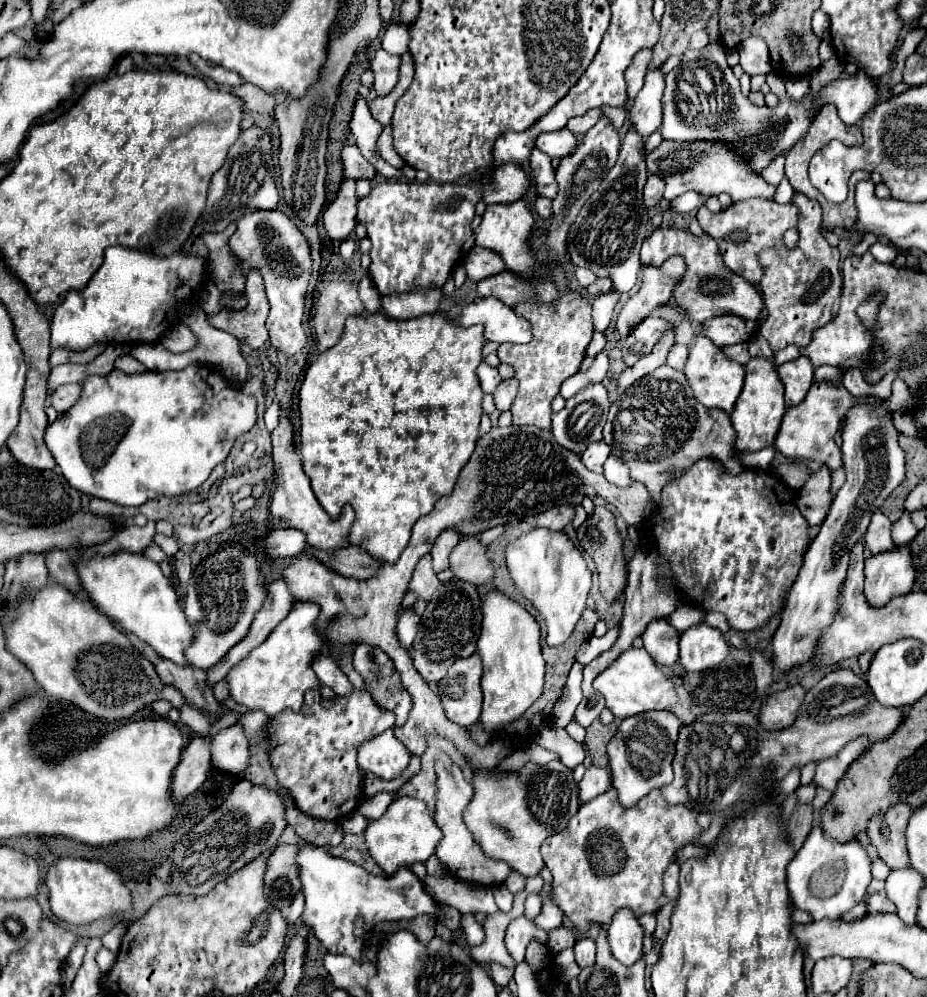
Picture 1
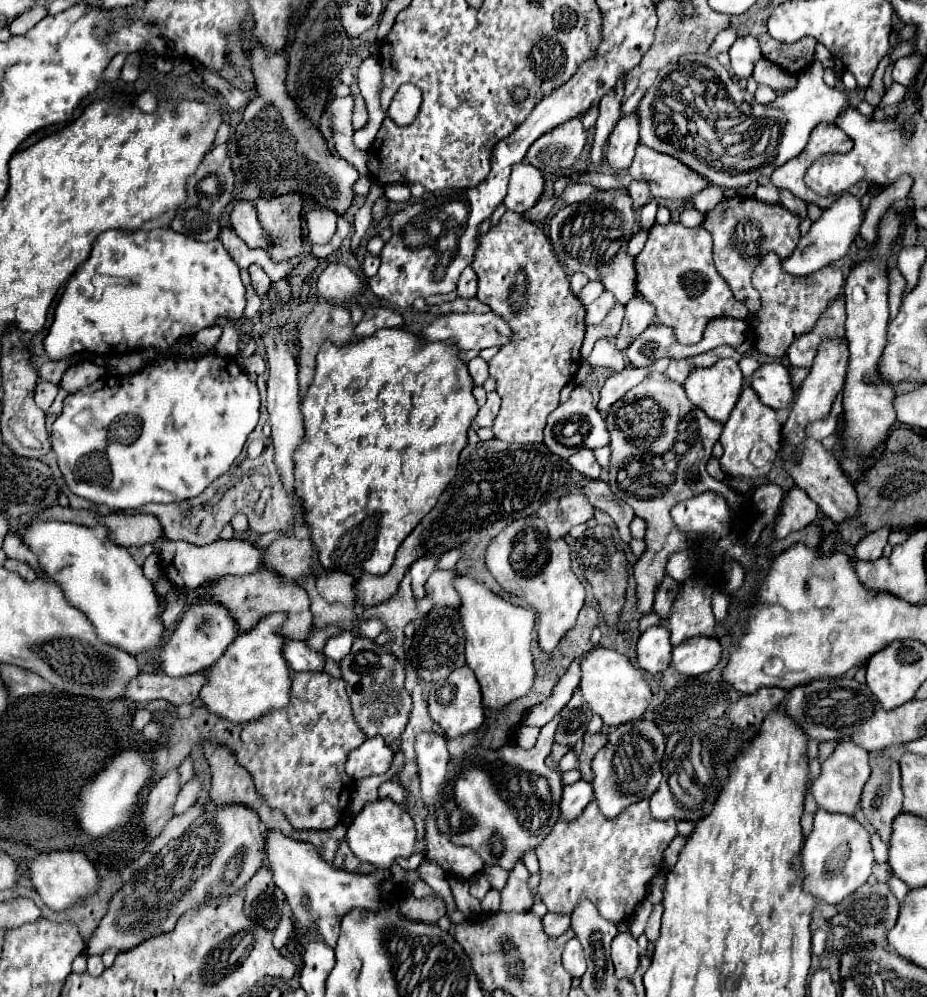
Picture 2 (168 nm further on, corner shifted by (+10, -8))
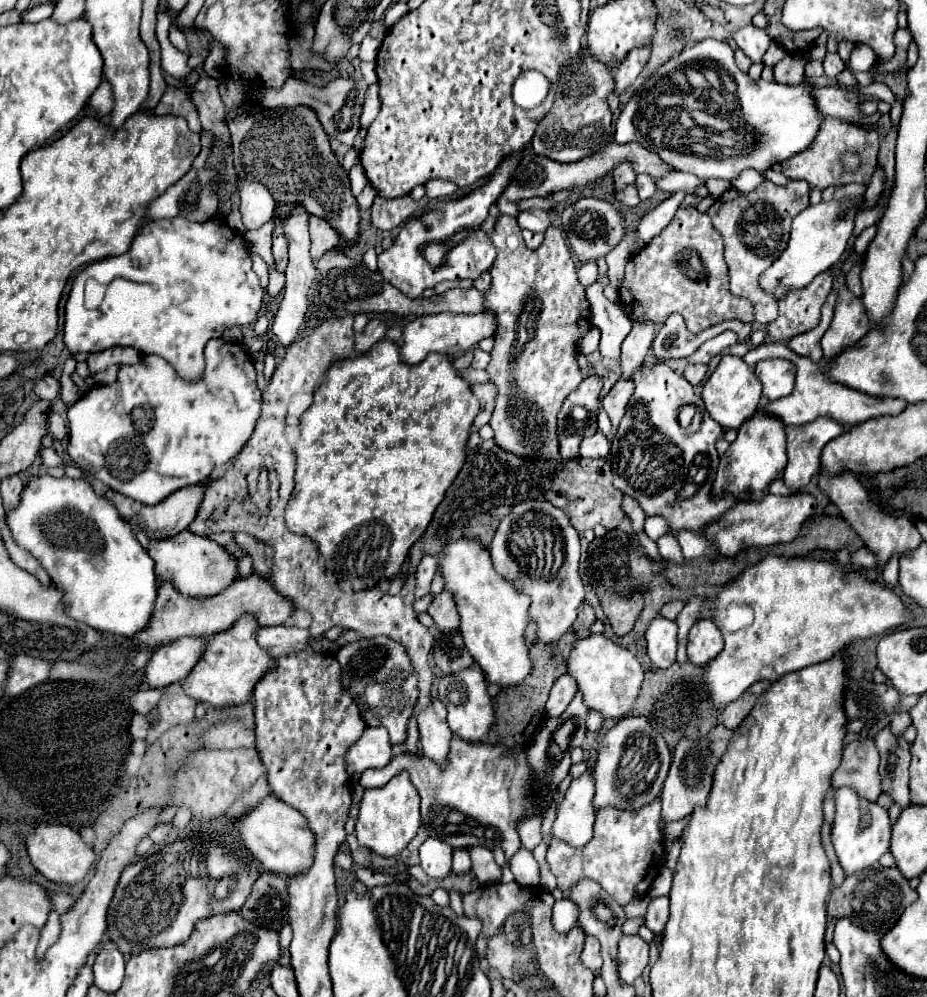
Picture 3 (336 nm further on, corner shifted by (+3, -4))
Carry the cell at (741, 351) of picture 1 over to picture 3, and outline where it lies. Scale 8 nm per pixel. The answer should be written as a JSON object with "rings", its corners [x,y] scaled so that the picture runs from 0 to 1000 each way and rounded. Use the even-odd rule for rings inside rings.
{"rings":[[[781,333],[781,335],[772,337],[772,339],[759,343],[759,345],[757,345],[757,347],[755,347],[755,349],[753,349],[744,359],[742,359],[742,363],[766,365],[766,361],[768,361],[770,357],[775,357],[779,351],[792,347],[794,343],[796,343],[796,337],[794,337],[792,333]]]}

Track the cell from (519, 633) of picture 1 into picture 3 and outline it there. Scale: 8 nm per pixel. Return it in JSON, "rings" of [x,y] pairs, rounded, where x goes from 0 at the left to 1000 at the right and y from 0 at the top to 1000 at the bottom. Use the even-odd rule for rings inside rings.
{"rings":[[[496,540],[494,544],[483,546],[475,572],[479,576],[481,590],[492,598],[501,646],[522,672],[524,682],[542,690],[561,688],[574,670],[570,648],[565,644],[565,632],[572,624],[572,600],[535,576],[526,550],[516,542]]]}

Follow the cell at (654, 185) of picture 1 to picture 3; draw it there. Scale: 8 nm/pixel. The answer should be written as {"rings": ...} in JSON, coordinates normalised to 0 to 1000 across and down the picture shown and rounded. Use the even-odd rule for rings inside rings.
{"rings":[[[688,175],[688,179],[686,179],[686,187],[688,187],[690,201],[699,201],[699,199],[703,199],[706,193],[708,193],[708,183],[706,183],[699,175]]]}

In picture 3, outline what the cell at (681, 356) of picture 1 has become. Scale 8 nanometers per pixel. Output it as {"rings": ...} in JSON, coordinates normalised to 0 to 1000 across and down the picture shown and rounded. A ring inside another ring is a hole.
{"rings":[[[742,365],[740,371],[738,371],[738,379],[740,379],[746,387],[753,387],[753,385],[759,381],[762,373],[764,373],[764,367],[762,367],[762,365]]]}

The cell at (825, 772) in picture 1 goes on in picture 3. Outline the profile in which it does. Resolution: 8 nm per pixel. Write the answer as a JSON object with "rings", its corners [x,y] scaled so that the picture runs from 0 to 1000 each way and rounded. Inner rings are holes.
{"rings":[[[941,740],[921,742],[910,750],[908,766],[898,778],[898,790],[919,790],[926,798],[945,804],[949,798],[949,758]]]}

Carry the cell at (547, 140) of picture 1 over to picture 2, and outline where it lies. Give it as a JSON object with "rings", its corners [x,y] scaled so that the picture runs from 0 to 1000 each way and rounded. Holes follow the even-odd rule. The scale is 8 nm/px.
{"rings":[[[622,116],[581,136],[571,148],[566,160],[586,173],[603,175],[605,171],[622,164],[631,144],[633,130],[627,122],[627,116]]]}

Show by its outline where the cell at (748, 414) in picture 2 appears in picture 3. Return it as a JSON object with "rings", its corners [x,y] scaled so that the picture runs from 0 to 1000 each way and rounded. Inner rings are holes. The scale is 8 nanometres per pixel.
{"rings":[[[813,413],[813,417],[809,417],[796,429],[796,439],[787,445],[785,453],[779,457],[770,481],[770,493],[772,495],[785,493],[796,502],[820,502],[828,495],[831,483],[844,479],[846,467],[848,467],[848,441],[844,421],[828,413]]]}

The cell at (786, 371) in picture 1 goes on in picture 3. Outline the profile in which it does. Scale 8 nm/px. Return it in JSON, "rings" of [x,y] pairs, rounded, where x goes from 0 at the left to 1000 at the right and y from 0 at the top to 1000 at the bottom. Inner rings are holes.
{"rings":[[[831,359],[831,361],[820,361],[816,365],[816,377],[820,379],[824,387],[824,397],[828,401],[839,401],[850,397],[857,391],[859,383],[859,373],[854,363],[844,361],[844,359]]]}

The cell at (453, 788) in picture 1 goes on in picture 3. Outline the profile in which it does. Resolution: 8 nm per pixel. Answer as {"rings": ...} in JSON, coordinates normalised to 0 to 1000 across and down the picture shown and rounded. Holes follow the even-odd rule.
{"rings":[[[468,702],[451,718],[451,730],[453,730],[455,756],[462,758],[475,770],[481,770],[485,742],[490,740],[488,732],[483,730],[483,724],[481,724],[481,708],[475,702]]]}

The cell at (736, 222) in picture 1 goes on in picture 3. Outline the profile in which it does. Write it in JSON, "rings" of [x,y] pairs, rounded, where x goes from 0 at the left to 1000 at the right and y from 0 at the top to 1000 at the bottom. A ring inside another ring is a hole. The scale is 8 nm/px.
{"rings":[[[831,181],[809,195],[796,193],[794,189],[783,191],[768,209],[764,217],[770,229],[781,239],[781,257],[787,271],[787,293],[807,299],[816,309],[816,323],[831,325],[839,317],[839,303],[820,289],[820,275],[846,253],[852,237],[854,221],[872,209],[874,187],[867,181],[852,181],[848,187],[837,187]]]}

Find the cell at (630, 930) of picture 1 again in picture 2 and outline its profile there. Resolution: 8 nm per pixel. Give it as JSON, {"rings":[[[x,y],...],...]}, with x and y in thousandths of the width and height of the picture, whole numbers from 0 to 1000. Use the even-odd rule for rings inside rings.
{"rings":[[[668,935],[659,947],[659,961],[666,981],[679,981],[689,969],[689,949],[679,935]]]}

